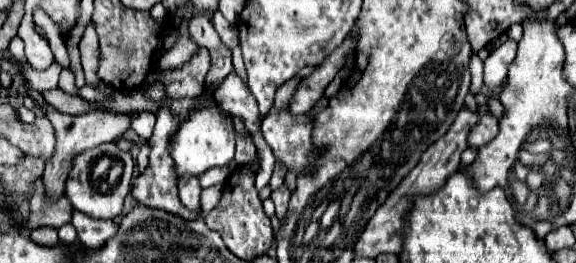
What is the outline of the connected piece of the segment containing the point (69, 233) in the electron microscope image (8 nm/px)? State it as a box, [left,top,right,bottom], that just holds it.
[59,223,77,245]

